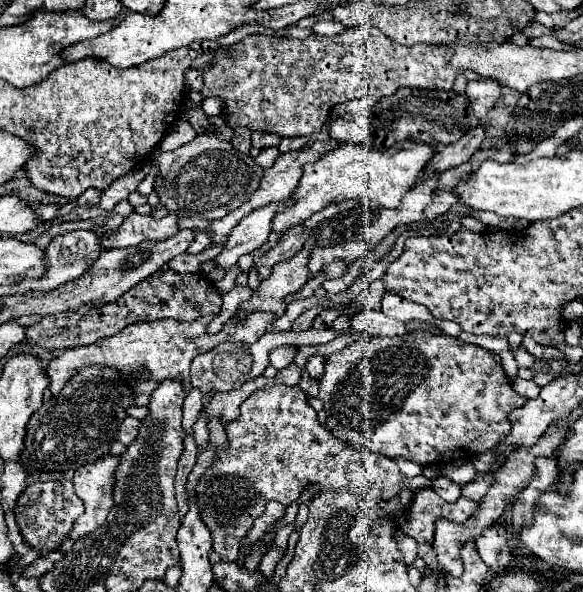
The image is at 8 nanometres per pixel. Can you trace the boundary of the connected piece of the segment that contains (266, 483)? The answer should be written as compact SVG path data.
M272 385L264 391L258 389L240 405L240 417L226 425L226 437L228 447L216 451L214 463L196 485L200 519L212 533L212 549L226 563L238 561L240 541L270 499L290 505L306 485L318 485L320 491L354 491L360 499L374 503L390 501L402 487L412 491L432 487L432 479L422 475L408 479L394 461L372 453L362 455L350 449L348 443L332 437L318 423L316 411L308 405L306 393L300 387Z

